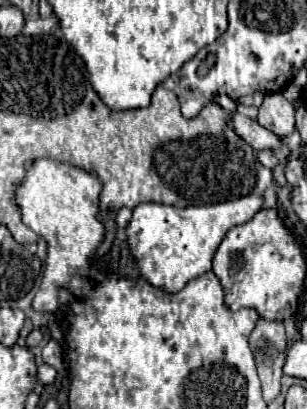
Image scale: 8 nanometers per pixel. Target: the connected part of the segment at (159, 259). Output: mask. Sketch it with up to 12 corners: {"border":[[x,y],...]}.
{"border":[[139,204],[127,244],[167,292],[211,268],[225,232],[263,208]]}

